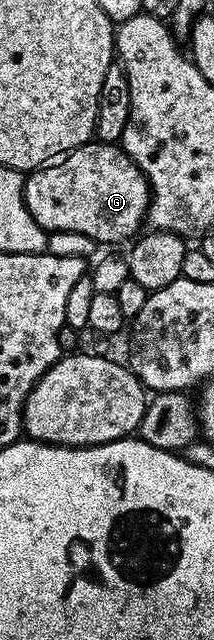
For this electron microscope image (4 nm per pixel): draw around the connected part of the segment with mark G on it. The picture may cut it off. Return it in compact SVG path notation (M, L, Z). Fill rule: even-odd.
M88 143L62 159L34 170L24 180L23 198L29 207L29 215L33 215L43 229L51 233L73 232L87 236L100 246L115 245L118 241L130 242L140 232L139 224L152 204L147 177L139 170L139 165L133 163L131 156L115 143Z

